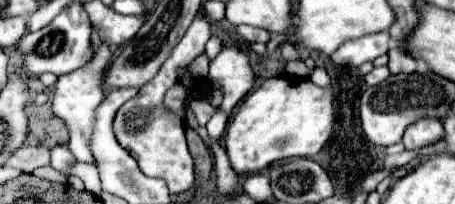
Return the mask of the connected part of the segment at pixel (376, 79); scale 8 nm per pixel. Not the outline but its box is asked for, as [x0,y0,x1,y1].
[366,67,390,85]

